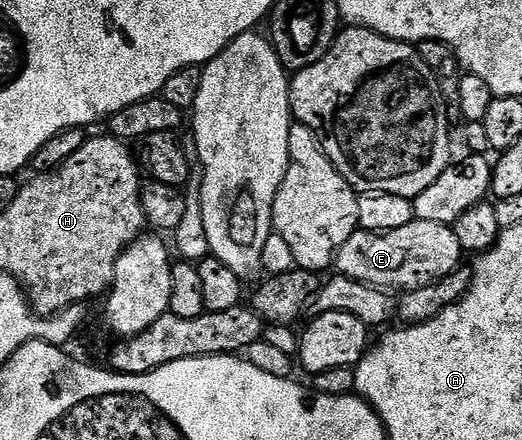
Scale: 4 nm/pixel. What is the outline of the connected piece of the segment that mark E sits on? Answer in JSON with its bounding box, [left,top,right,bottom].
[333,219,464,294]

